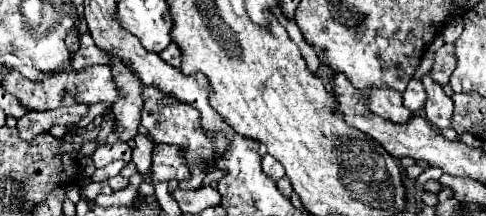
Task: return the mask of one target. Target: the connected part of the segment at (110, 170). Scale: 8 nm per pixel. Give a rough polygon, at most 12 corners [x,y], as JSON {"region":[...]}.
{"region":[[116,160],[92,174],[94,182],[120,174],[126,162]]}

